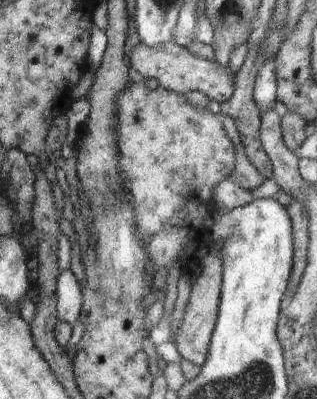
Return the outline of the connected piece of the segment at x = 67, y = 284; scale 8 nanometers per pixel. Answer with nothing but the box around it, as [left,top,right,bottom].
[56,270,82,326]

